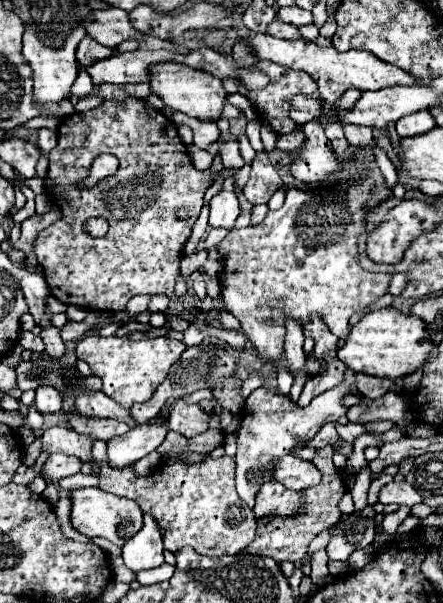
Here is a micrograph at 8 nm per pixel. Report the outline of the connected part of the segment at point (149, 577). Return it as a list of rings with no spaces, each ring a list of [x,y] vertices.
[[[164,563],[160,567],[150,570],[142,570],[135,573],[137,581],[141,585],[153,585],[170,579],[175,572],[175,566]]]

